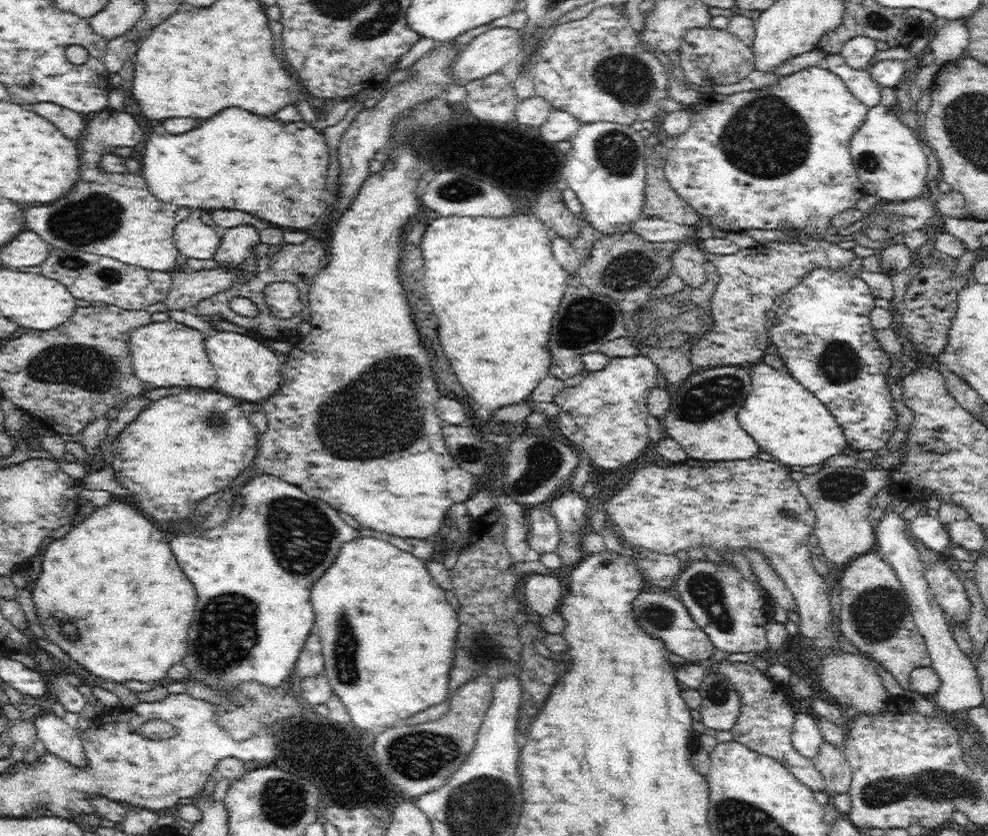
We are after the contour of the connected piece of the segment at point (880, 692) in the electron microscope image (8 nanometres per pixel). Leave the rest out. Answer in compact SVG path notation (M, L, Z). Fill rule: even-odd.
M831 650L826 657L822 656L818 674L828 696L834 698L838 704L856 708L859 714L880 714L884 712L890 695L876 668L875 662L862 654L854 656L842 650Z

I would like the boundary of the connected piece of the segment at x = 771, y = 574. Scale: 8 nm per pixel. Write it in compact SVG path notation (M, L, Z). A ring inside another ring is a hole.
M755 548L742 550L742 554L750 563L751 570L760 581L766 597L788 611L795 610L797 612L797 604L793 595L783 582L783 578L778 576L778 572L770 566L767 557Z

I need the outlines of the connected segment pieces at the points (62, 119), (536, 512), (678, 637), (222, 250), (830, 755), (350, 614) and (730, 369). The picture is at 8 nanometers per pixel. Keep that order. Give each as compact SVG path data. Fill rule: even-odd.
M52 102L36 104L34 110L36 110L36 114L40 114L46 120L50 120L52 124L56 124L56 128L60 128L60 132L64 132L64 136L68 136L68 138L76 138L80 134L84 135L84 130L87 128L82 113L69 110Z
M529 506L526 509L527 520L530 521L529 546L540 555L556 552L560 544L557 522L552 511Z
M666 590L664 592L640 592L631 605L639 628L644 629L650 636L659 638L670 653L692 664L706 663L713 655L714 646L710 637L692 620L684 603Z
M242 224L221 230L221 241L213 259L225 268L249 266L254 249L260 243L255 226Z
M824 741L818 754L812 759L816 770L824 777L825 792L830 796L847 794L852 771L843 749Z
M372 536L346 542L340 548L332 568L328 568L328 572L323 572L320 580L314 584L314 629L322 645L322 655L325 659L324 674L333 688L333 694L345 704L352 724L360 730L370 730L374 735L396 724L403 724L402 720L418 714L420 710L426 710L432 704L440 704L446 698L448 670L454 658L452 652L458 620L457 613L444 597L444 593L445 591L433 580L424 559L421 560L410 552L396 548L384 538Z
M717 365L697 370L683 380L670 410L660 419L665 436L674 438L696 460L744 460L758 452L754 440L738 426L736 414L750 394L750 372L740 365Z

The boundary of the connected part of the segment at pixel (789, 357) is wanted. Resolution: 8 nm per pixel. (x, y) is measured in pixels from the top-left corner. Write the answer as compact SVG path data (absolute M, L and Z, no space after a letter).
M849 267L832 270L814 268L804 280L781 296L781 304L776 307L780 320L769 333L770 343L777 346L785 370L794 380L800 380L808 392L812 392L836 418L842 427L848 447L857 451L886 448L888 439L896 430L896 413L892 408L892 394L888 388L888 369L892 356L884 351L875 339L875 328L870 325L870 311L876 308L876 296L870 291L865 276L853 274Z

